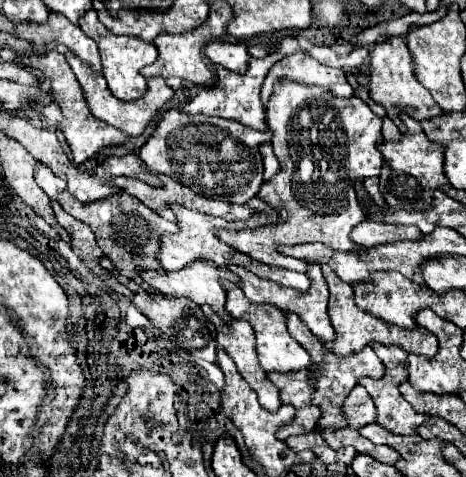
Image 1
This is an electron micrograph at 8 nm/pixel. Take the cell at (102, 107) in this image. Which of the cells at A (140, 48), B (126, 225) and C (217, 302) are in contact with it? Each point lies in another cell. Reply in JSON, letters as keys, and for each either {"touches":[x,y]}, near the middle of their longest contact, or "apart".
{"A":{"touches":[120,99]},"B":"apart","C":"apart"}

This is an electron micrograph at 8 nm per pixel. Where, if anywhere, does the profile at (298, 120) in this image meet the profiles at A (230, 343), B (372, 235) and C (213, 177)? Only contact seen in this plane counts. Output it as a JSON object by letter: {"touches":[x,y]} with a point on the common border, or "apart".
{"A":"apart","B":{"touches":[352,231]},"C":{"touches":[271,133]}}

